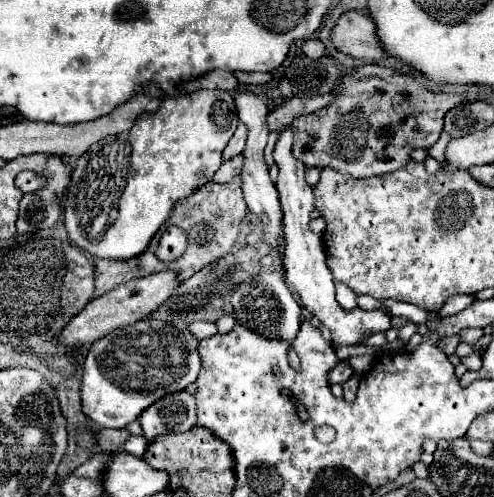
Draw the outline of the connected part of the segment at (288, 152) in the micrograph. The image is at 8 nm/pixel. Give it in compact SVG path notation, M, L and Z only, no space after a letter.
M287 126L287 130L283 130L283 134L279 134L279 140L277 140L275 150L273 150L273 158L275 158L275 164L279 168L277 192L279 192L281 210L283 210L283 238L285 238L283 276L285 276L285 282L297 290L301 304L313 316L317 316L321 320L321 324L325 324L331 330L331 336L335 342L339 342L343 346L363 342L367 332L389 330L391 328L391 316L385 310L365 312L365 310L357 308L353 312L345 312L337 304L333 276L331 276L329 268L325 266L325 250L321 244L321 236L317 236L309 230L309 220L311 220L309 216L315 208L315 194L313 194L313 188L305 182L305 178L303 178L305 166L293 156L291 146L293 146L293 130L291 130L291 126Z

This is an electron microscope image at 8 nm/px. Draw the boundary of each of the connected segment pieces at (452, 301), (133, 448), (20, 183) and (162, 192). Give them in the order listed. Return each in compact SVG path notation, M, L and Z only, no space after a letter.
M457 294L457 296L449 298L449 300L443 304L443 308L441 308L441 310L437 310L437 314L439 314L441 318L453 316L453 314L457 314L457 312L465 310L469 304L473 304L473 300L475 300L473 296L463 296L463 294Z
M129 436L125 442L125 452L133 454L133 456L141 456L147 448L147 440L143 436Z
M21 172L17 178L15 178L15 186L23 192L37 192L45 186L45 178L43 176L37 176L33 172Z
M197 90L191 94L179 94L179 96L167 96L161 100L161 106L155 114L139 114L139 118L135 120L135 126L131 126L131 130L125 130L123 134L115 134L115 136L107 136L103 140L99 140L97 144L93 144L85 154L81 154L75 162L75 172L71 174L71 184L67 190L67 200L65 200L65 228L69 232L69 240L71 244L83 248L85 252L89 252L91 256L99 256L99 258L109 258L109 260L129 260L131 256L139 256L149 240L153 238L153 234L159 230L159 226L167 220L173 204L185 196L189 196L193 190L201 188L203 184L211 182L211 176L219 170L221 166L221 150L223 146L229 142L229 138L233 136L235 128L239 124L237 112L235 112L235 104L233 104L233 92L229 90Z

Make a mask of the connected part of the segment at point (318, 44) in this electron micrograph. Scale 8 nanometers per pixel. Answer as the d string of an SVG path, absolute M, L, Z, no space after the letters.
M307 40L303 44L303 54L309 58L321 58L325 54L325 46L321 40Z

